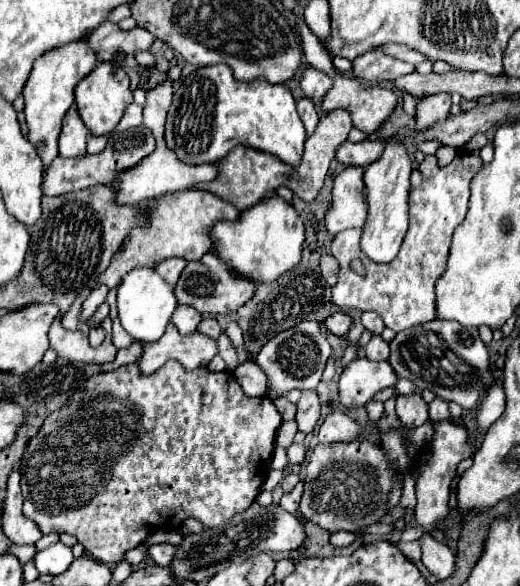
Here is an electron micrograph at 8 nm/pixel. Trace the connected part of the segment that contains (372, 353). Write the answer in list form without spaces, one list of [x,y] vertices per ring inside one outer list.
[[[373,335],[371,341],[367,343],[367,347],[363,349],[363,353],[371,361],[383,361],[389,355],[389,343],[381,335]]]

